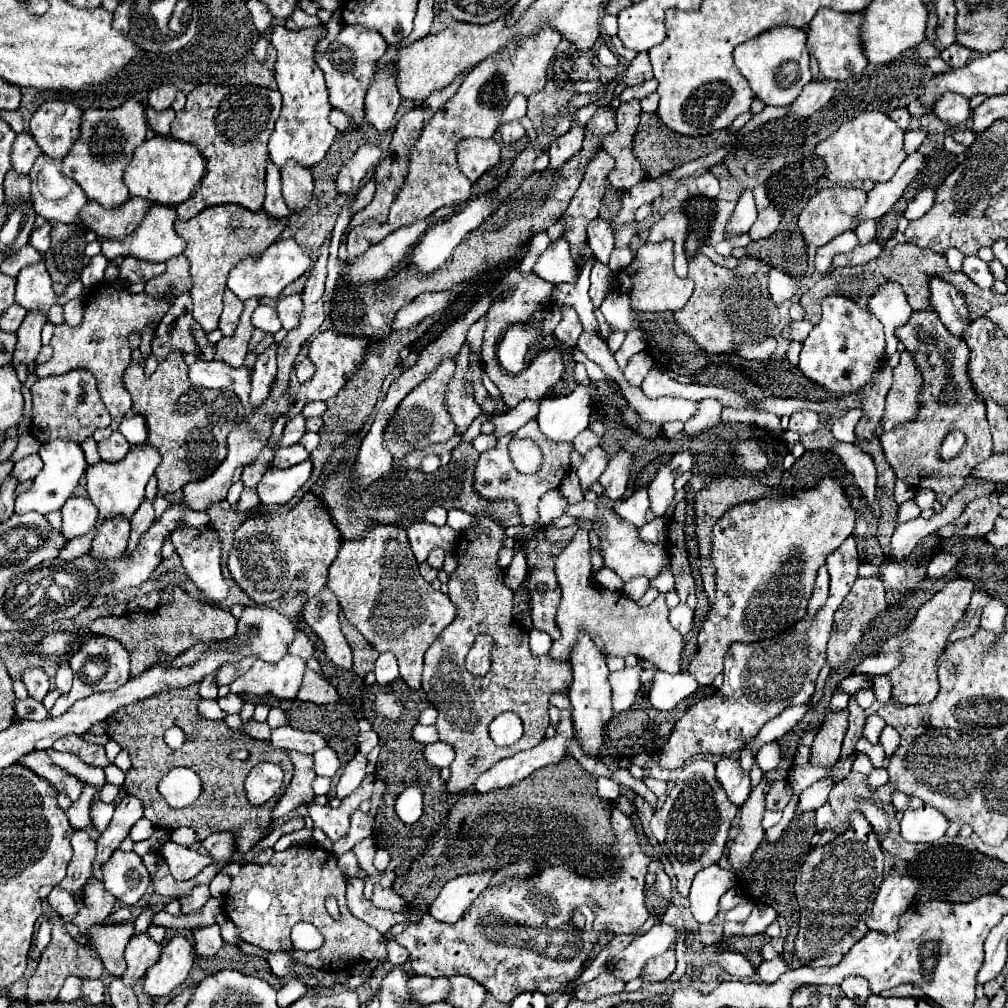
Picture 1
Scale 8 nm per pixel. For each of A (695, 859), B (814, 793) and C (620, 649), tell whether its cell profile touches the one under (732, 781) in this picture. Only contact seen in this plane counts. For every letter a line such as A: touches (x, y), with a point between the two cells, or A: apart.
A: touches (723, 788)
B: apart
C: apart

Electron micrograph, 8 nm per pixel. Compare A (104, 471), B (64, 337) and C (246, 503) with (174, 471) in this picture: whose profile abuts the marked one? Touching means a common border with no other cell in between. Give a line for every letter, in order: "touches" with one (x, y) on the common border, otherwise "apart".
A: touches (158, 452)
B: touches (126, 387)
C: apart

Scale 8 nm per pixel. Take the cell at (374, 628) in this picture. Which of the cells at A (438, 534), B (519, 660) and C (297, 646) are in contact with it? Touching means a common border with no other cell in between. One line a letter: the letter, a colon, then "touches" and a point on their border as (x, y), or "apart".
A: touches (410, 547)
B: touches (437, 636)
C: apart

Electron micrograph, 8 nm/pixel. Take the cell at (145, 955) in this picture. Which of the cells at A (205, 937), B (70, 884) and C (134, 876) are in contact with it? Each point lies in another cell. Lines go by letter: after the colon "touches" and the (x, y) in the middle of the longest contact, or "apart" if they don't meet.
A: apart
B: apart
C: apart

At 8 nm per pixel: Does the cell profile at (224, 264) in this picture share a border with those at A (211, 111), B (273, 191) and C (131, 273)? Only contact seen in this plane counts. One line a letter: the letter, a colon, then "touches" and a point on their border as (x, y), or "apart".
A: touches (221, 204)
B: touches (273, 217)
C: apart

